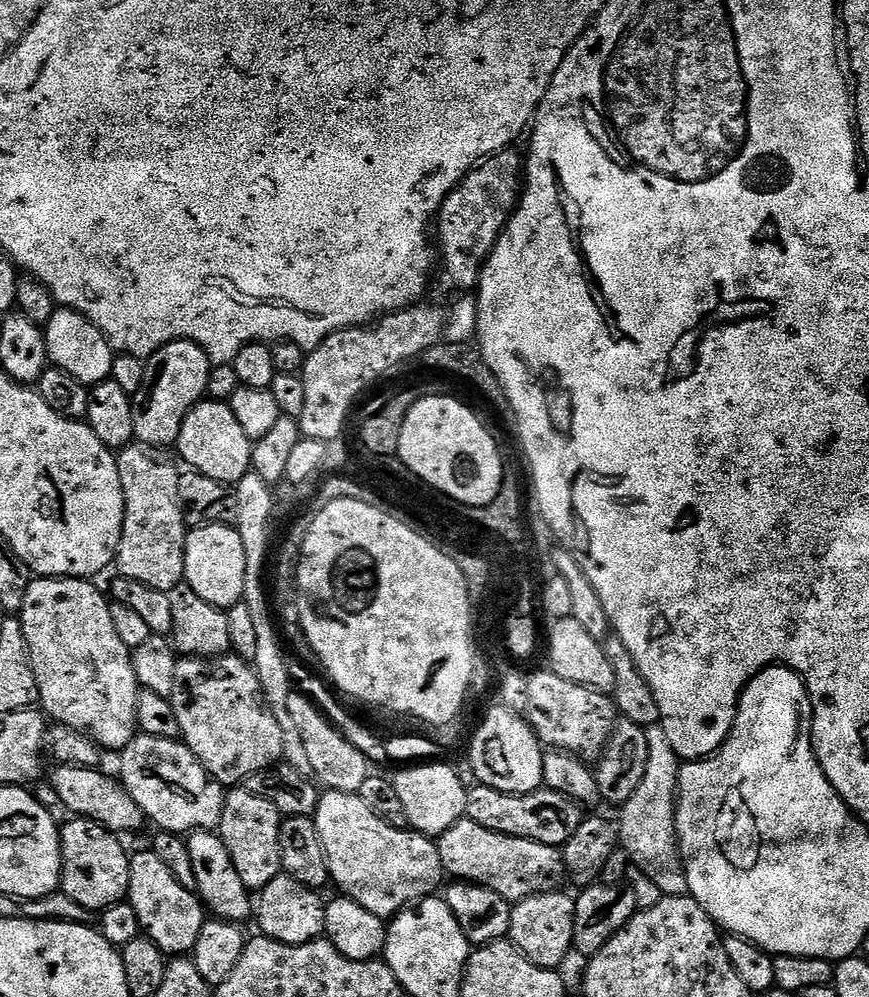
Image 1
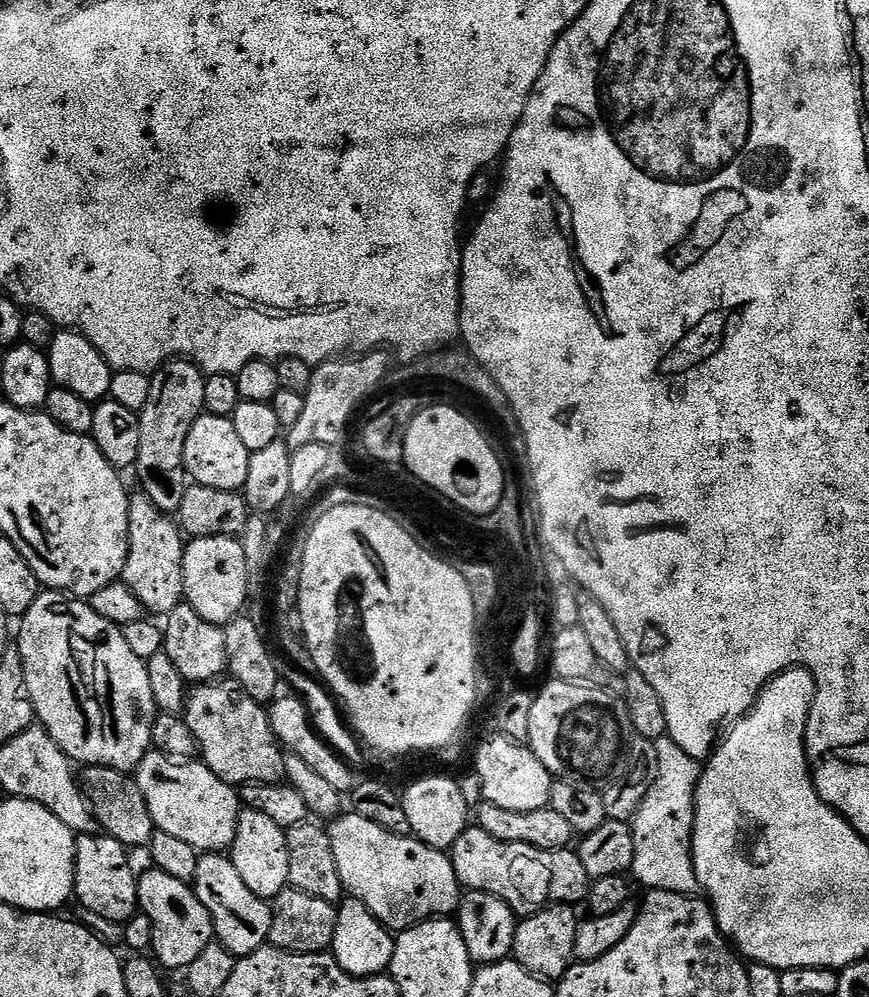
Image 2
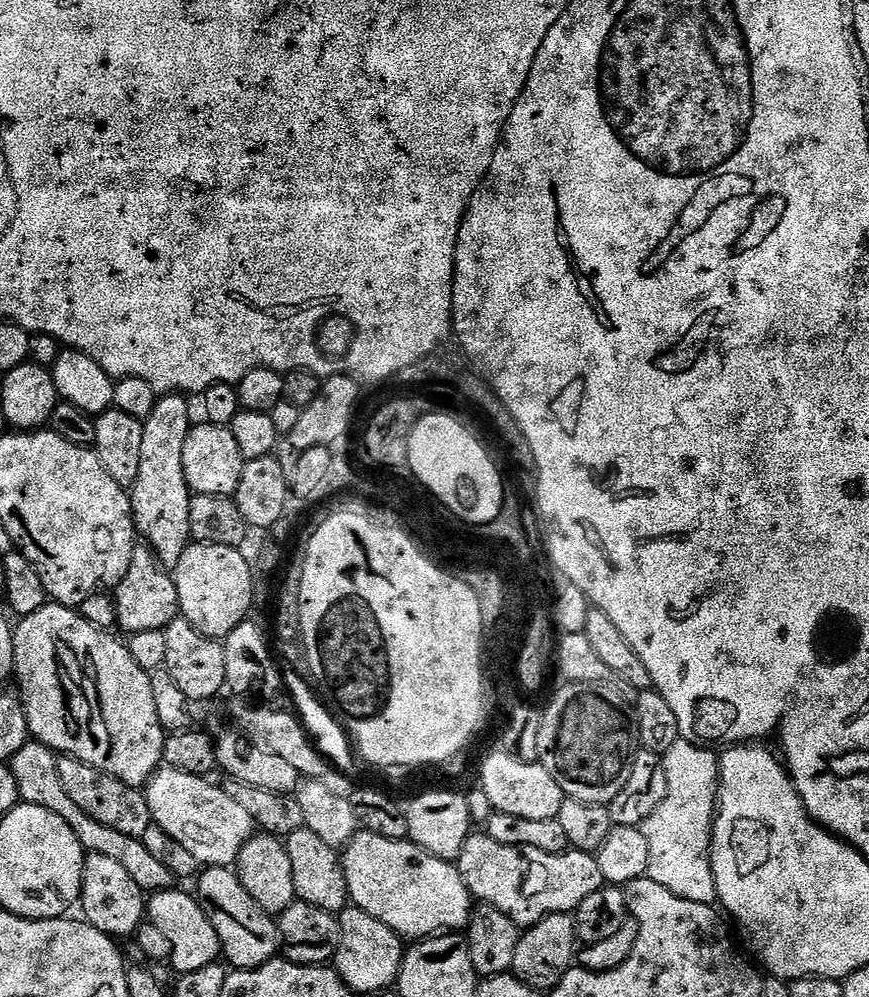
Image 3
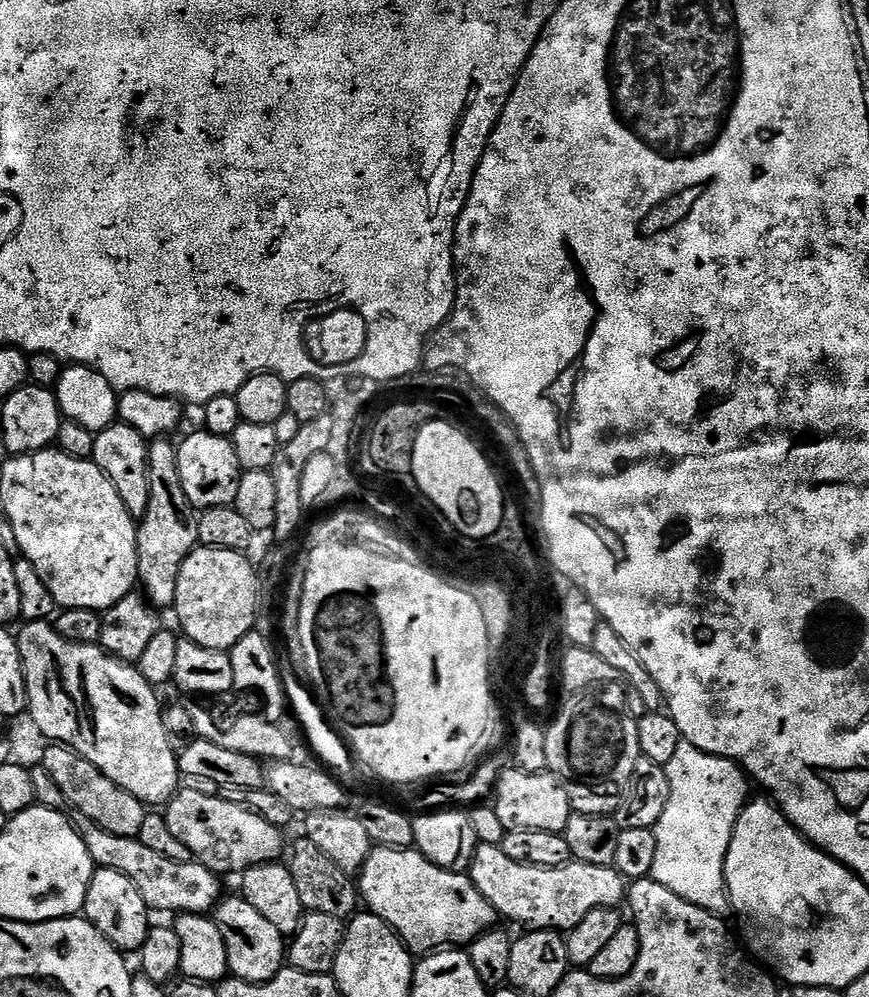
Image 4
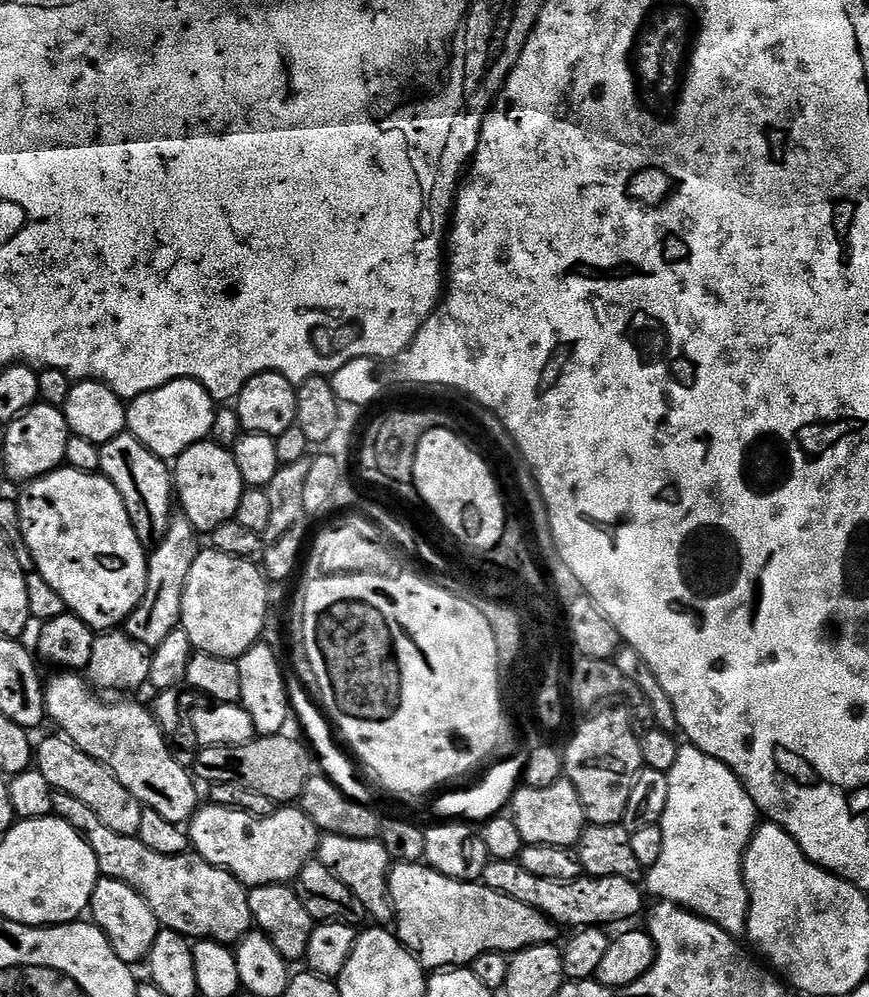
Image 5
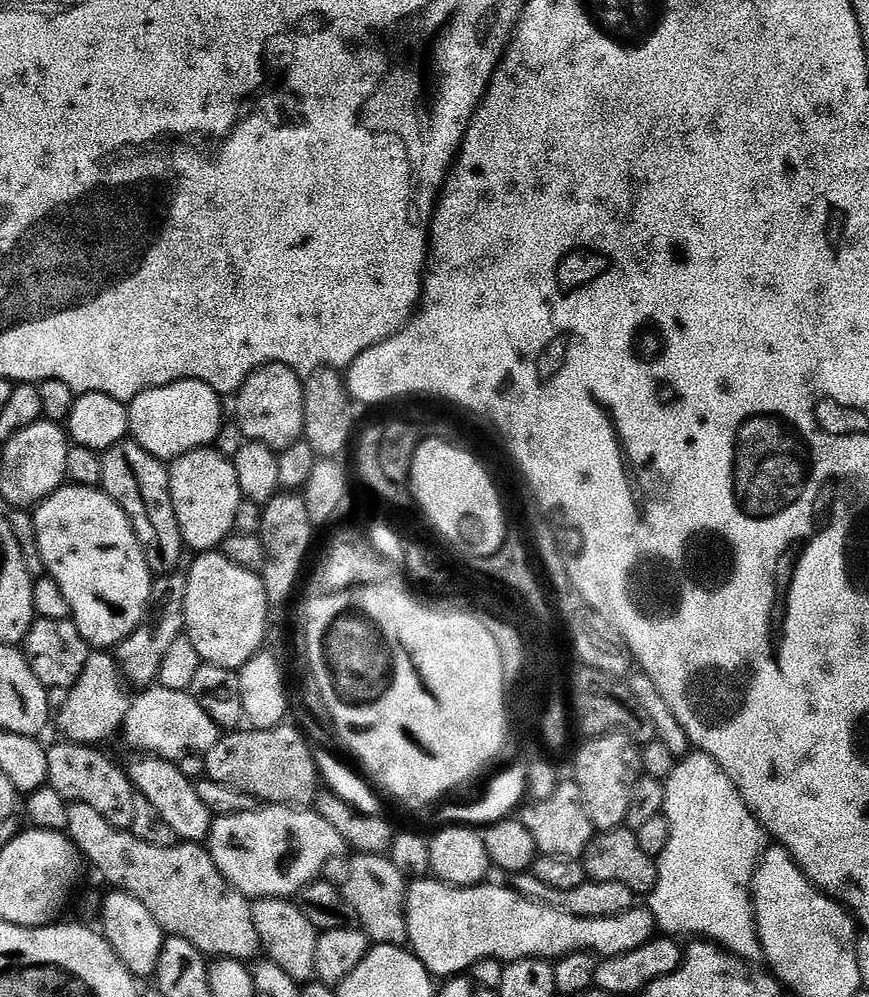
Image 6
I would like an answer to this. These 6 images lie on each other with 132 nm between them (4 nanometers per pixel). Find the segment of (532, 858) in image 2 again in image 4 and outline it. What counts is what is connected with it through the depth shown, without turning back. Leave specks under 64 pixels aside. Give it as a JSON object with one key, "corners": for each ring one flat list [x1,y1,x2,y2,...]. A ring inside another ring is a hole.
{"corners":[[477,843,472,864,467,875,490,906,494,906,497,917,521,924,521,929,534,932,558,932,567,934,590,910,620,908,625,903,629,881,615,866,590,866,573,862,566,866,530,866,506,858,495,844]]}

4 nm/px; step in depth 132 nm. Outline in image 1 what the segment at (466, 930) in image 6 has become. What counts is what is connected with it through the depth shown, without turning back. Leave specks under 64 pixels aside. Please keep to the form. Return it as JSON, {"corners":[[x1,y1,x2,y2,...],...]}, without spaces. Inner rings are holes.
{"corners":[[325,791,318,802,318,810,314,817,318,838,322,838,324,853,328,859,328,874,333,885,340,887,339,891,349,900,358,902,358,906,366,906,370,914,378,914,385,918,397,916,409,904,431,896,441,887,440,879,445,879,446,873,440,855,436,849,437,841,421,832,408,828,391,828,362,798,355,792]]}

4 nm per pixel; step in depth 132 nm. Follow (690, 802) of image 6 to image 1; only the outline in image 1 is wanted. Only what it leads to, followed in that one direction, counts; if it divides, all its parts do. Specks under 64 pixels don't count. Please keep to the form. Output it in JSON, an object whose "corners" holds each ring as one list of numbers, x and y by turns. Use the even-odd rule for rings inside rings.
{"corners":[[659,726,647,729,646,746,650,749,650,758,646,758,646,774,642,774,642,782,638,790,634,790,630,802,619,809,618,840,631,867,642,870,642,874,646,874,646,878,650,878,650,882,654,882,654,886,658,886,658,890,662,890,665,896,686,896,688,879,684,873,684,862,680,859,680,841,676,838,676,787,682,761,674,746,670,746,670,738,666,738,664,729]]}

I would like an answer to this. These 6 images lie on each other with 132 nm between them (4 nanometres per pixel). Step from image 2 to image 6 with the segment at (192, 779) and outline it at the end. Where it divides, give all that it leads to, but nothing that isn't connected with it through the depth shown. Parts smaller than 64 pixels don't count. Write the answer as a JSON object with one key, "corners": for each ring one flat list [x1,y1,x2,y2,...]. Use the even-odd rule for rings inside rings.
{"corners":[[269,804,253,812,217,816,206,841,218,870,244,896,253,901,292,898,314,880,321,879,328,860,346,852,344,839,315,810]]}

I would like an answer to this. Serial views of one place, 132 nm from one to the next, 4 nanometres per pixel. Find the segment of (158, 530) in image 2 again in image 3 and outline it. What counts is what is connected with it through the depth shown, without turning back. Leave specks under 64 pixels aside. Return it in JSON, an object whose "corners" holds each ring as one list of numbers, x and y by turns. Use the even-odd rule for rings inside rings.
{"corners":[[137,543,130,558,130,570,126,578,114,590,116,602,116,622,119,631,125,634,142,630,163,630,180,616,178,586,175,579,166,571,160,559,155,556,147,543]]}

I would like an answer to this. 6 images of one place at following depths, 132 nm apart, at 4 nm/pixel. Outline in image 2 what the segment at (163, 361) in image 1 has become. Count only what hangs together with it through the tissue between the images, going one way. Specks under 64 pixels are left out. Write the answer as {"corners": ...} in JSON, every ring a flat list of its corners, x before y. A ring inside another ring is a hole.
{"corners":[[173,358,161,364,150,376,150,398,140,411,142,438,138,442,138,458,134,472,140,475,143,495,158,506,158,510,169,514,179,513,182,494,186,487,184,451,186,434,190,426,204,412,203,394,206,376,197,364,183,358]]}

